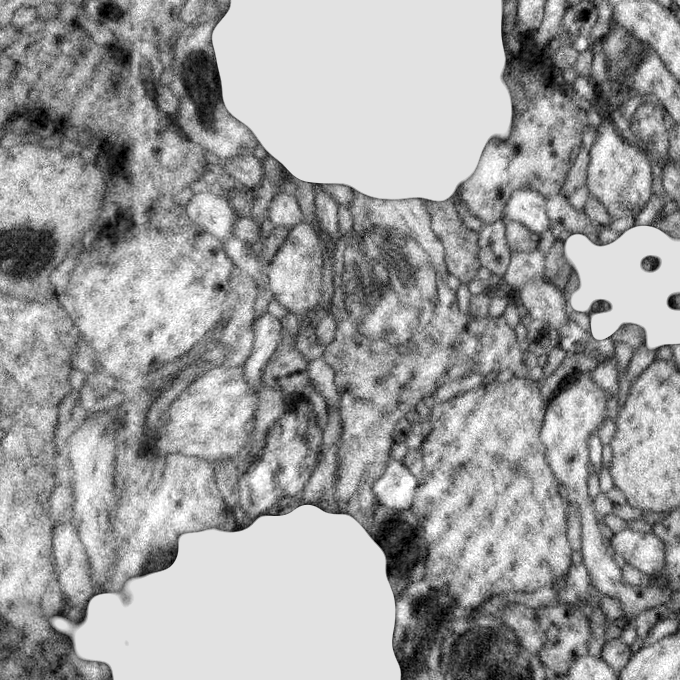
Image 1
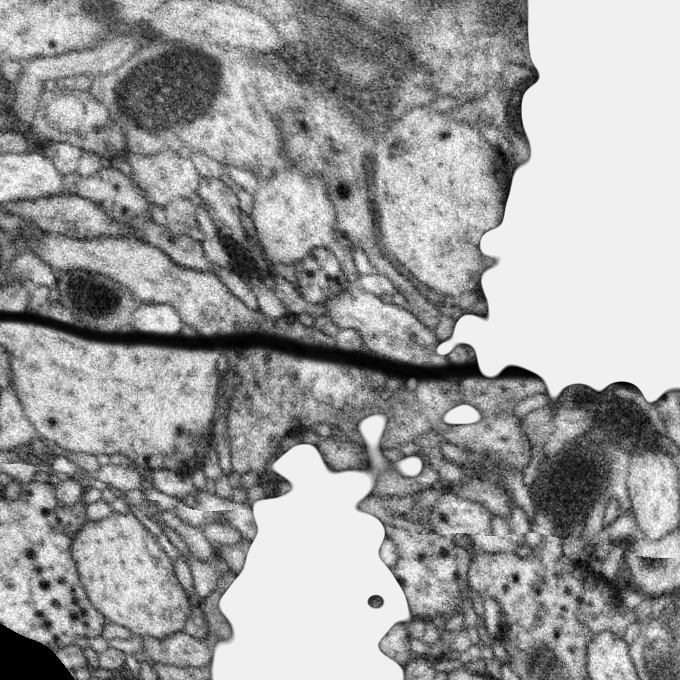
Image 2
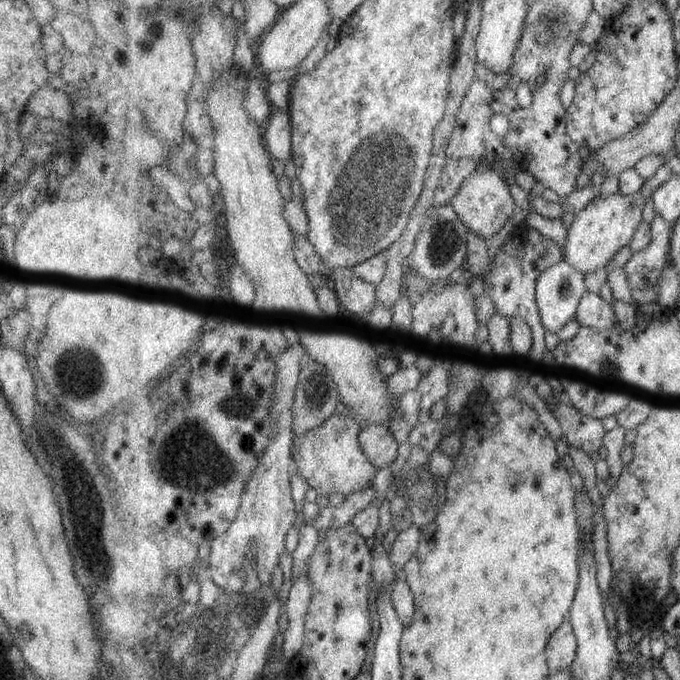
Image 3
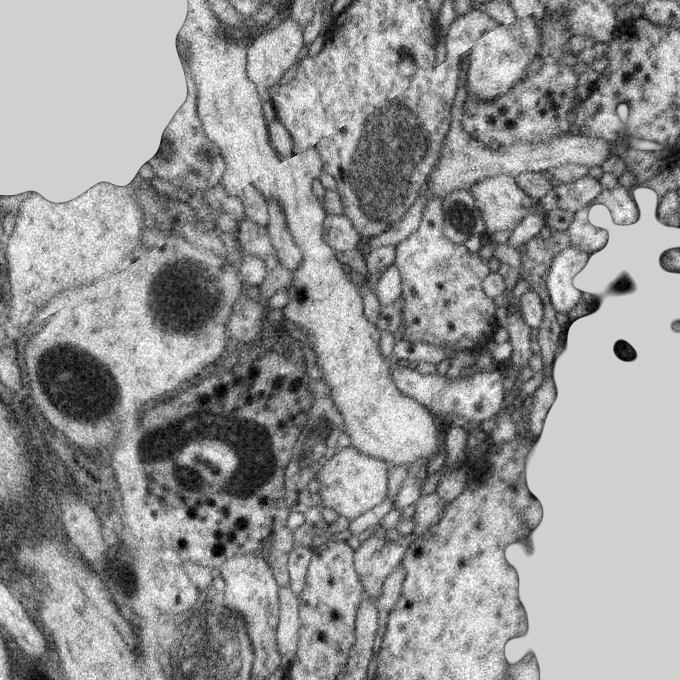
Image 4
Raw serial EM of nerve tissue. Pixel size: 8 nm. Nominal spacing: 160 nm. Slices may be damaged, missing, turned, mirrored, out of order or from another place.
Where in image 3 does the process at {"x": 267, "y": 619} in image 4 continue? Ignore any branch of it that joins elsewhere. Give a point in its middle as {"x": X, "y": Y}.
{"x": 269, "y": 509}

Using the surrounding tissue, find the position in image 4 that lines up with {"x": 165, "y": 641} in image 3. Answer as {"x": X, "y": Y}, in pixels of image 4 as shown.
{"x": 177, "y": 639}

